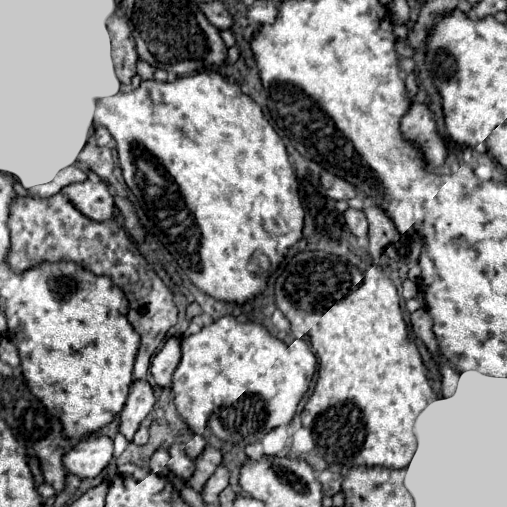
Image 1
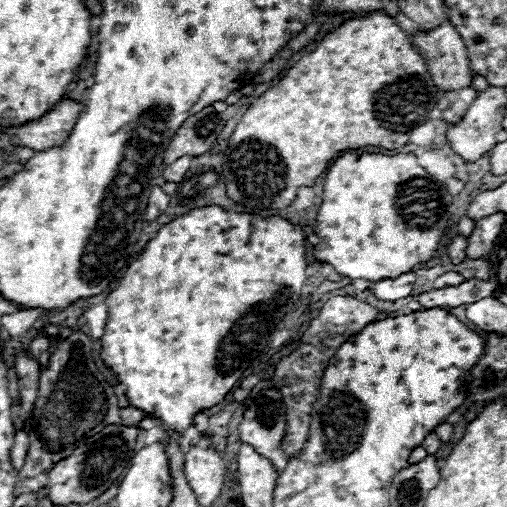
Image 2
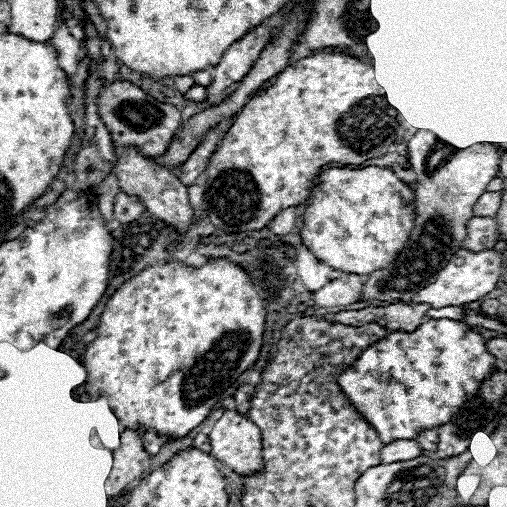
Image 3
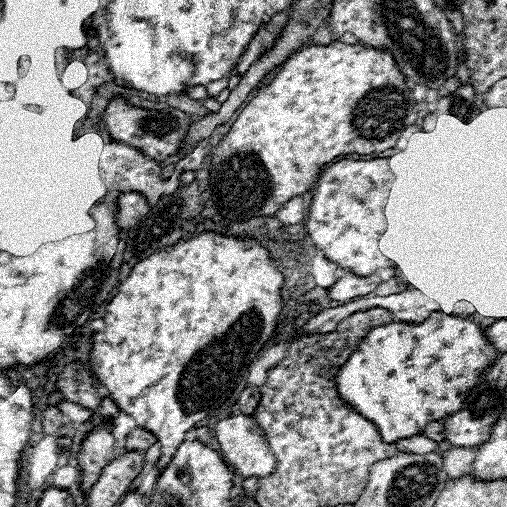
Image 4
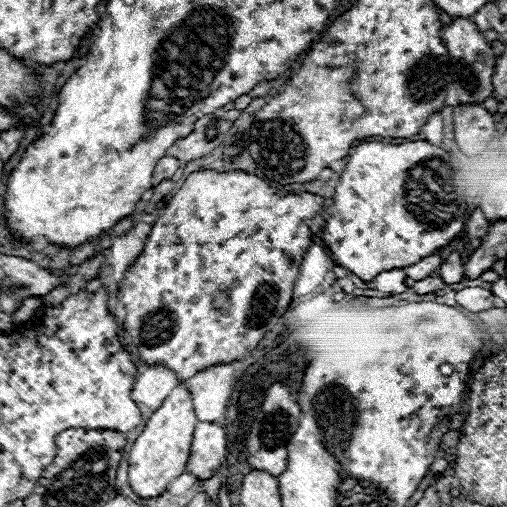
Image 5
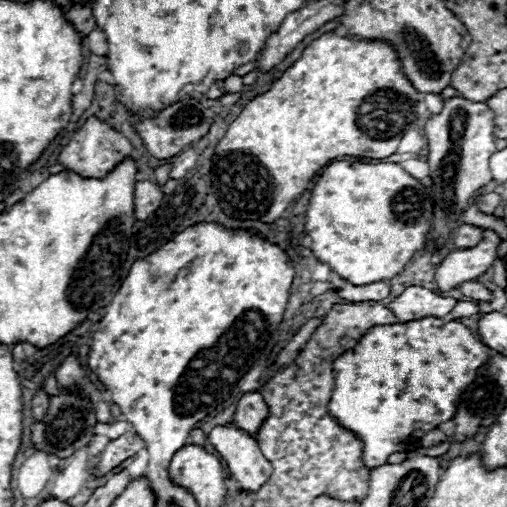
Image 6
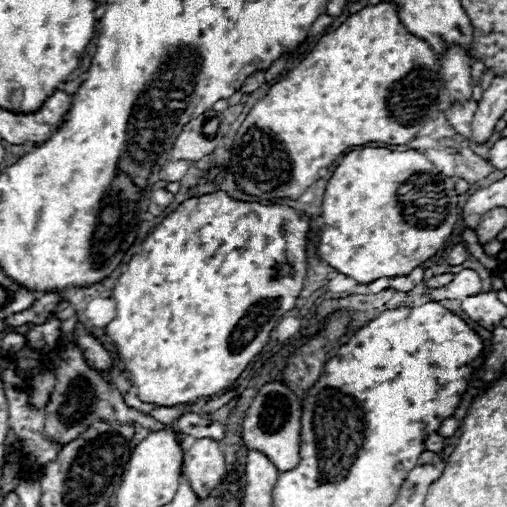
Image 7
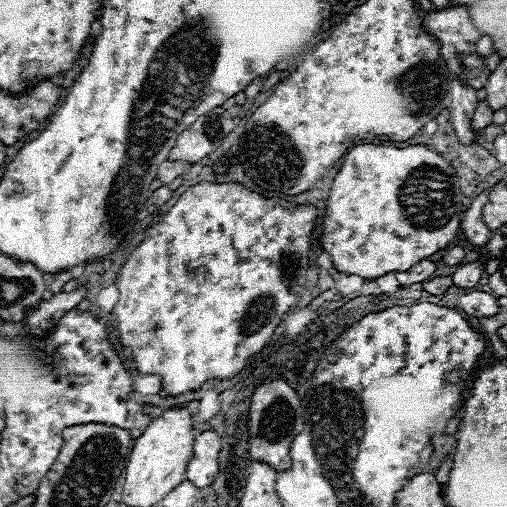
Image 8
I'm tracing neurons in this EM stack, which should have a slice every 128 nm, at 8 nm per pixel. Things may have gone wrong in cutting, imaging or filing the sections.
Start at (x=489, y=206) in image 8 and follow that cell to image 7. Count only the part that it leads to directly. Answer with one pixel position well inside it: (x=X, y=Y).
(x=492, y=224)

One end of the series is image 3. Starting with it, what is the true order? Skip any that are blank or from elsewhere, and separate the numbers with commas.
3, 4, 6, 1, 2, 7, 8, 5

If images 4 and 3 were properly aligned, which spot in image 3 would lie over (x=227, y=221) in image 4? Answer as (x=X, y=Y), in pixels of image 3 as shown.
(x=223, y=228)

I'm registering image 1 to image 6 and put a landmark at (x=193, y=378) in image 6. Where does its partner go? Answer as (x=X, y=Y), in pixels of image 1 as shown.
(x=155, y=156)

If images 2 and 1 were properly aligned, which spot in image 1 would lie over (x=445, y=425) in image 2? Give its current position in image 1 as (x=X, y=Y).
(x=16, y=372)

